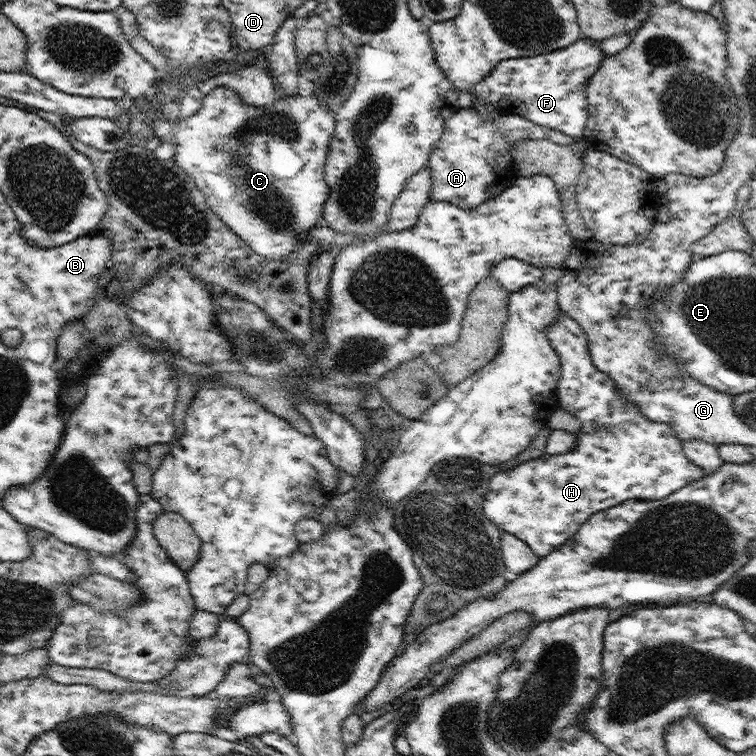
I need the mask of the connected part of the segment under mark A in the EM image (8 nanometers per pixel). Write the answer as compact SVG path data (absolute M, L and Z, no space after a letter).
M474 105L458 108L445 122L444 132L424 168L431 172L431 200L473 209L493 199L518 178L511 154L513 146L530 139L544 139L545 133L545 127L524 117L501 114L498 118L484 118Z

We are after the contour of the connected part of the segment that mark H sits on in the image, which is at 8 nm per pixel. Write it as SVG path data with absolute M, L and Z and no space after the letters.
M559 312L557 320L547 328L547 337L560 358L561 375L557 388L559 406L581 422L580 430L575 433L575 449L554 456L545 452L540 458L497 472L491 477L483 499L484 514L500 532L517 536L539 558L548 556L552 550L572 538L595 512L625 501L662 500L706 475L685 455L681 440L669 424L646 418L632 401L624 398L609 374L596 370L590 358L588 337L573 318Z

